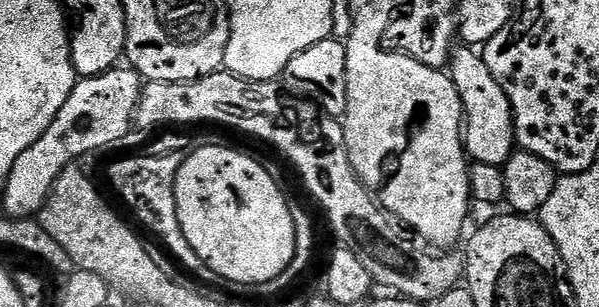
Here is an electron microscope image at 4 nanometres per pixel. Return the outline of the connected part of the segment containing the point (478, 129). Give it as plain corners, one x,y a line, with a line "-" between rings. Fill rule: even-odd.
467,45
453,50
450,78
458,89
464,106
462,138
467,154
477,163
503,168
517,146
517,142
510,101
506,93
502,93
502,85
494,81
483,54

